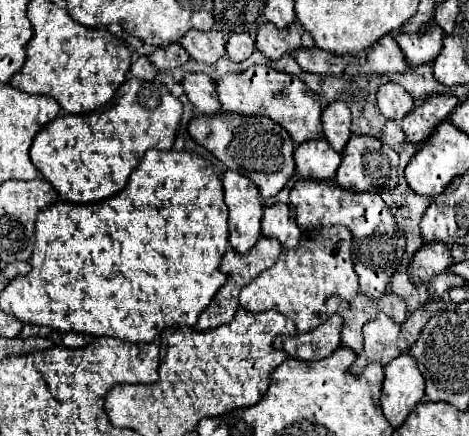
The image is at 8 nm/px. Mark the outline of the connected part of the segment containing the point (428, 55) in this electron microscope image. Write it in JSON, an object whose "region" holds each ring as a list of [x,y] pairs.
{"region":[[[432,25],[432,31],[426,33],[398,33],[396,41],[400,43],[408,65],[418,67],[424,63],[432,63],[438,57],[442,45],[442,29],[438,25]]]}

